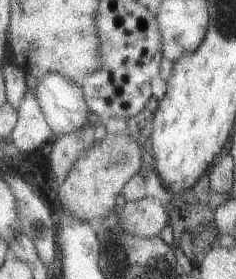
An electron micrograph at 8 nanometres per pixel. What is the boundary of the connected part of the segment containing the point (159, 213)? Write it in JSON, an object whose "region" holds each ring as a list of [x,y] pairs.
{"region":[[[154,196],[126,202],[119,215],[124,217],[122,225],[126,232],[140,238],[159,236],[169,223],[169,215],[163,203]]]}

